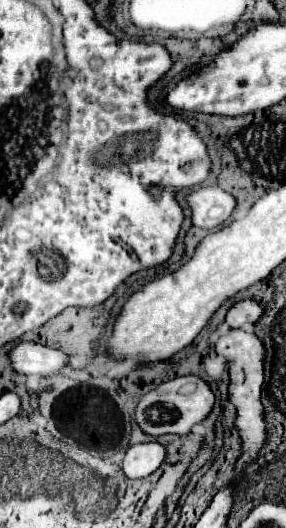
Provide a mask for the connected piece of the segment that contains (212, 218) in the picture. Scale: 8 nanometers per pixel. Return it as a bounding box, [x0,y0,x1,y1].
[185,184,235,228]

